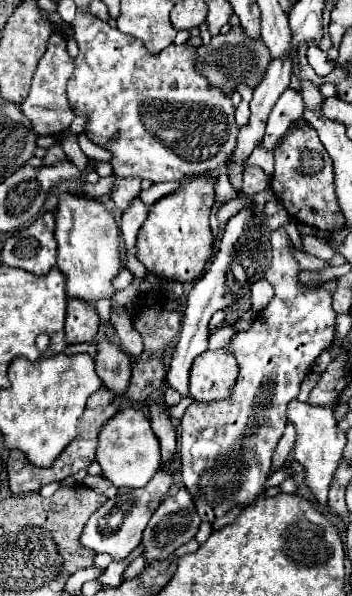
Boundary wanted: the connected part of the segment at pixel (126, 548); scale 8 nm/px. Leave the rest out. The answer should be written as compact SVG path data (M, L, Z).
M159 469L157 475L141 489L129 489L129 487L117 489L117 495L107 499L107 503L103 507L99 507L91 515L87 525L83 527L81 545L95 551L95 553L107 553L113 557L113 561L127 559L131 555L131 551L141 543L143 529L145 529L147 521L151 519L153 511L161 505L163 495L167 493L167 489L171 485L173 485L173 475L169 471Z

